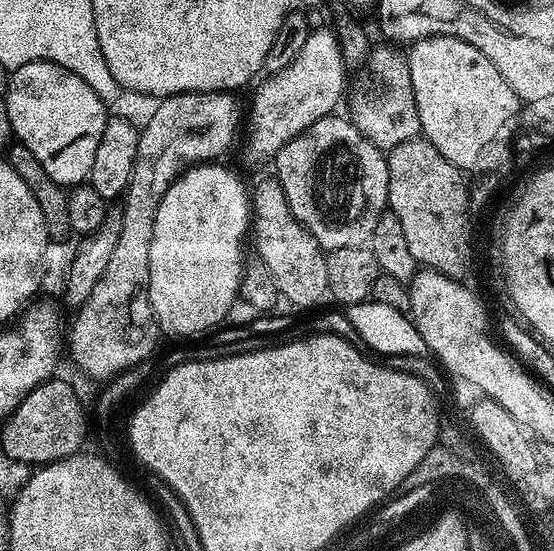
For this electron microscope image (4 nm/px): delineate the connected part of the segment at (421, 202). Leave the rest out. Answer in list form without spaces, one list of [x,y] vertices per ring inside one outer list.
[[[424,138],[405,140],[402,144],[388,149],[389,162],[389,202],[388,211],[399,218],[407,246],[416,258],[418,265],[433,268],[436,272],[459,272],[465,262],[466,248],[461,248],[461,216],[453,204],[465,204],[468,191],[462,169],[457,168],[431,141]]]

